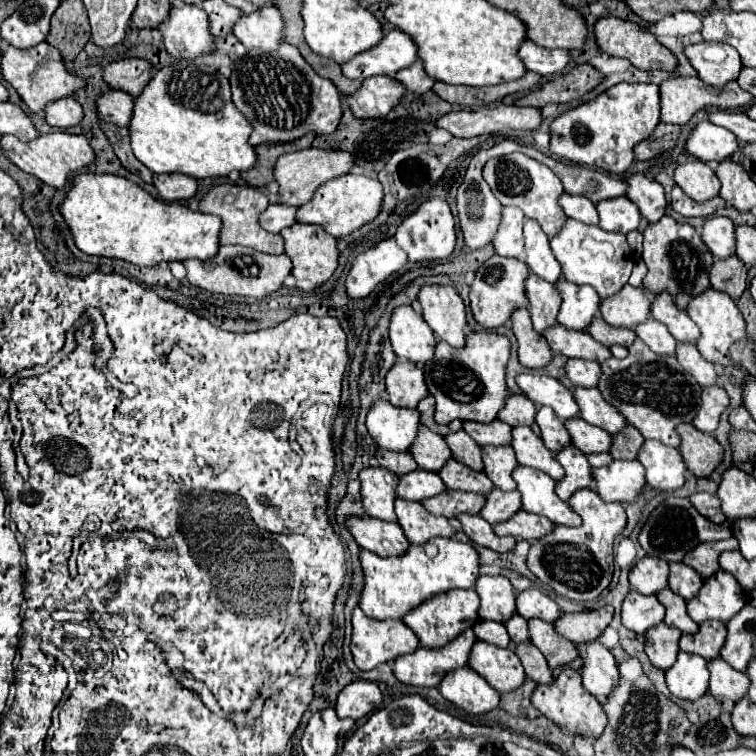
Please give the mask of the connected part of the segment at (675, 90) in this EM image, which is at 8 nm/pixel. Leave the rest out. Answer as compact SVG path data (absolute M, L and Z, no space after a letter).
M670 77L662 81L660 85L660 111L662 111L662 121L664 123L676 123L676 125L686 125L690 117L706 107L720 107L720 109L742 109L750 105L754 97L744 91L736 81L728 83L724 89L714 89L706 85L698 77Z

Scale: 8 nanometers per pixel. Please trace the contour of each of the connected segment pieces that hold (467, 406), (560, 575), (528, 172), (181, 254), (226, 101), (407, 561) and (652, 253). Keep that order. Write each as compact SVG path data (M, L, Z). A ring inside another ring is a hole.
M492 331L470 333L466 347L456 349L440 341L436 345L436 357L426 363L424 375L426 385L436 399L434 419L440 425L448 425L454 419L490 423L498 417L502 405L506 403L506 365L510 361L510 341L504 335Z
M580 489L576 491L568 505L582 517L580 527L556 525L552 533L542 539L532 541L528 553L528 569L558 595L572 601L592 601L596 599L612 579L608 555L612 553L614 539L626 527L626 513L620 503L604 503L596 491Z
M510 153L504 157L490 159L486 163L482 175L502 205L506 205L506 207L514 205L514 207L522 209L526 217L536 219L540 223L540 227L544 229L544 233L548 237L558 235L558 229L562 229L562 225L566 223L568 217L566 217L564 209L558 205L558 197L562 197L564 185L550 167L542 165L540 161L536 161L524 153Z
M82 173L74 177L70 191L60 203L60 211L78 249L88 255L122 259L138 267L158 267L160 263L184 259L206 261L220 249L220 217L192 211L178 203L164 203L150 197L150 193L134 181L118 175Z
M176 61L158 69L146 89L134 99L134 115L128 125L132 151L154 173L184 173L196 179L226 177L230 171L248 171L258 163L256 149L248 143L252 125L230 101L230 81L216 69L198 61Z
M442 537L420 547L410 545L408 553L400 557L378 557L362 549L360 561L366 575L360 609L370 619L402 619L434 595L452 589L472 589L480 577L480 555L474 545Z
M664 215L662 221L658 223L650 223L642 235L644 235L642 259L648 265L644 289L648 289L654 295L662 291L670 293L678 309L686 311L686 305L694 297L698 297L698 293L710 289L710 265L714 263L710 249L706 249L706 245L700 241L700 233L692 225L682 223L670 215Z

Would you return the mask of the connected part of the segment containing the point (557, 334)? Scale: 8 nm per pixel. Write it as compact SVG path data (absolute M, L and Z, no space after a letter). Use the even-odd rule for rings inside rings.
M554 325L552 329L546 329L542 335L546 337L554 353L566 355L570 359L588 359L600 363L612 357L608 347L594 341L588 333L582 331L572 331L562 325Z

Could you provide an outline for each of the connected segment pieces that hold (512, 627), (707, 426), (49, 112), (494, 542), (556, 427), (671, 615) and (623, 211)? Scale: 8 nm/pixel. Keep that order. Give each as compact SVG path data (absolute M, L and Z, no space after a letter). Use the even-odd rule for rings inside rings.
M514 615L514 617L512 617L510 621L506 621L504 625L506 625L506 629L508 629L510 639L512 639L512 643L514 643L514 645L518 645L518 643L528 643L528 641L530 641L526 619L522 619L522 617Z
M706 387L702 391L702 405L694 417L694 427L704 433L714 433L720 423L720 415L730 407L730 397L722 387Z
M64 97L60 101L54 101L46 107L46 121L52 127L58 129L68 129L78 125L84 119L82 105L74 97Z
M460 515L458 521L462 523L462 529L470 537L470 541L476 545L488 547L488 549L498 551L498 553L512 551L516 545L514 537L498 537L494 533L492 525L486 519L482 519L480 515L474 515L474 517L472 515Z
M550 407L538 409L536 423L542 431L542 441L552 453L558 453L558 449L564 449L566 445L570 445L570 435L566 433L564 423L558 419L558 415Z
M662 589L656 597L658 597L658 601L666 607L664 623L666 623L668 627L676 627L676 629L680 629L684 635L694 635L694 633L698 633L700 627L688 617L688 613L686 613L686 601L684 601L680 595L676 595L676 593L670 591L670 589Z
M616 197L616 199L606 199L596 205L598 215L600 215L600 227L604 231L614 231L614 233L630 233L638 229L640 225L640 209L628 199L628 197Z

